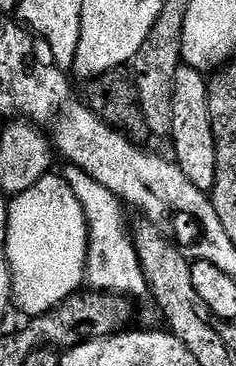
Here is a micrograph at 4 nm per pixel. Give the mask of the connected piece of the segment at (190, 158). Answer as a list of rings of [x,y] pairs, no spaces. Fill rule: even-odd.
[[[185,64],[176,72],[176,88],[172,92],[172,132],[169,139],[175,152],[174,162],[196,188],[210,192],[216,184],[216,144],[210,123],[208,78],[205,73]]]

